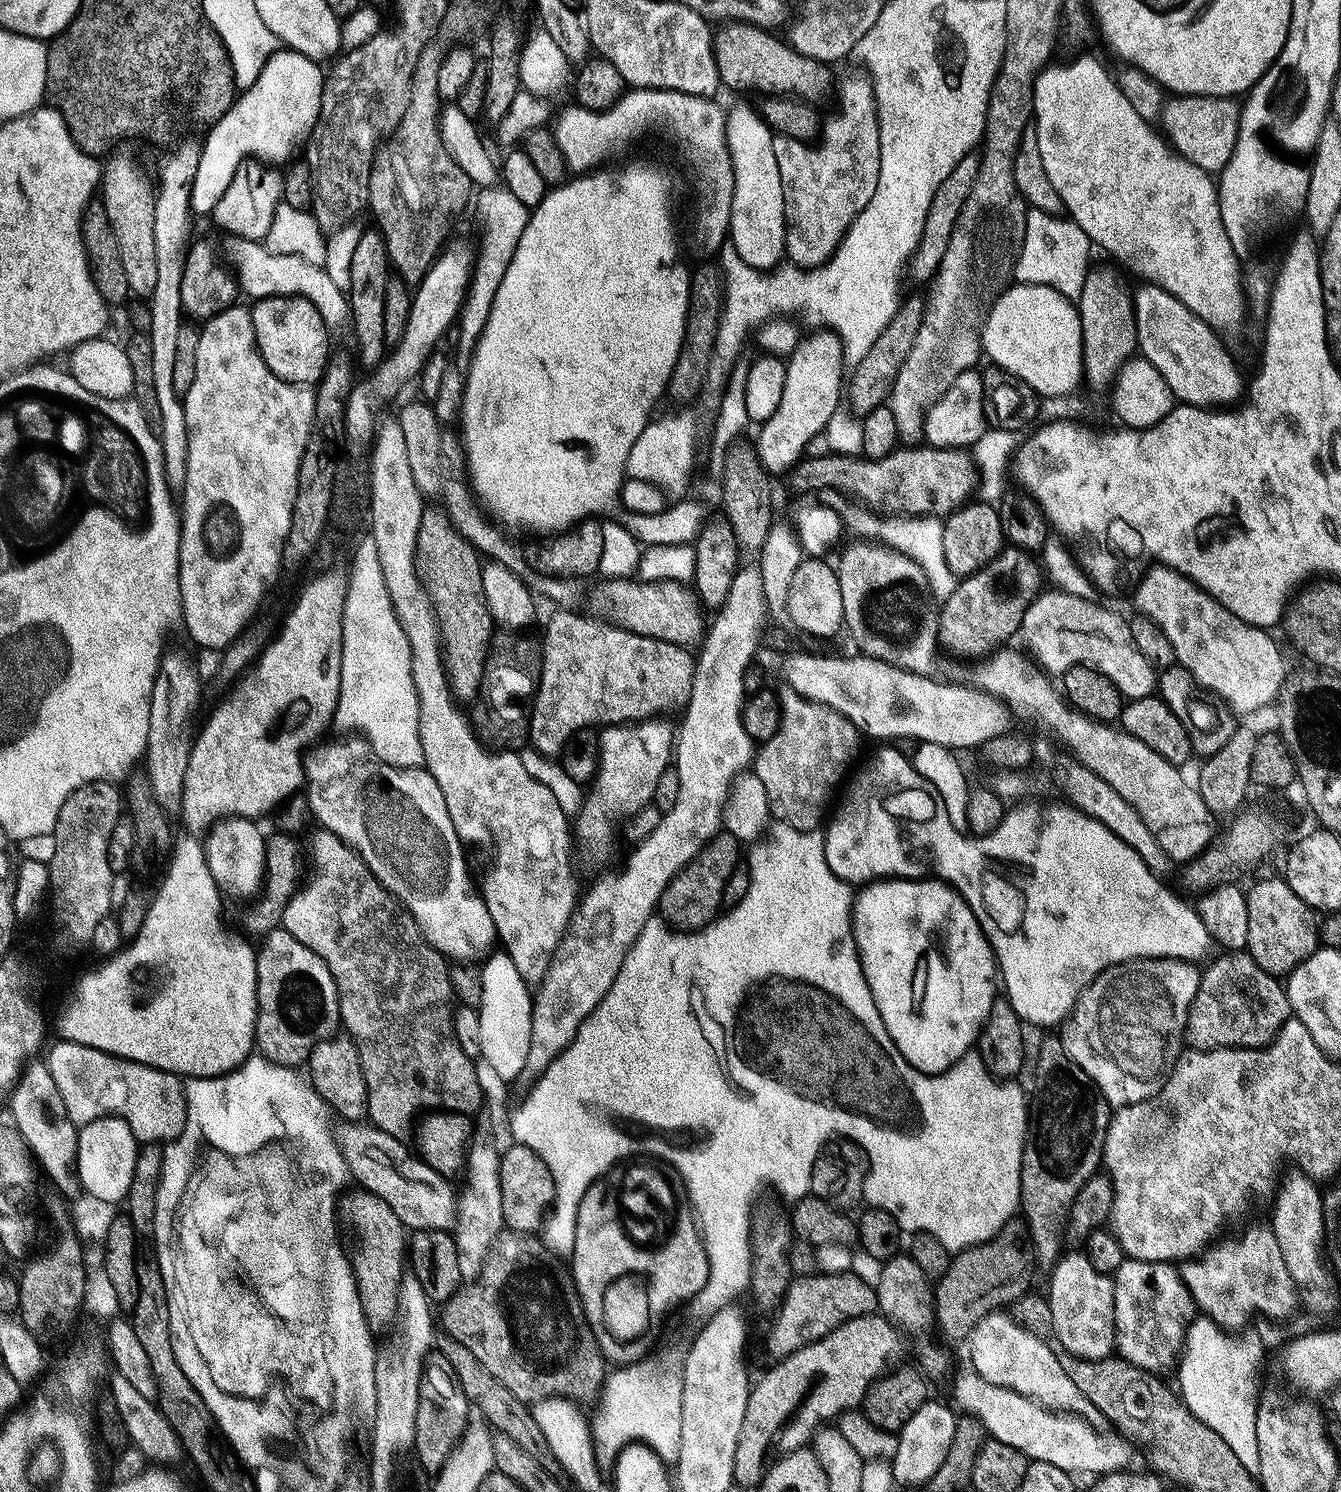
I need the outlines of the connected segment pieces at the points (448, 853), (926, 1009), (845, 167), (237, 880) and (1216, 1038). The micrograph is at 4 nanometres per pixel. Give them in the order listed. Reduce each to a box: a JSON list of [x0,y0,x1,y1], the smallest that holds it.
[[306,748,498,962],[852,878,998,1076],[774,71,880,268],[202,820,268,897],[1187,951,1292,1052]]

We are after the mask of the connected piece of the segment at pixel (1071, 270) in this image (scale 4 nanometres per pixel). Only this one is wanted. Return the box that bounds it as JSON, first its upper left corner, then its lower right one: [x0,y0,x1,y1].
[1014,206,1094,298]

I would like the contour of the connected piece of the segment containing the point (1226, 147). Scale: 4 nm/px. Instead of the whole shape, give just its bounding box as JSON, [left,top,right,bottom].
[1159,96,1240,174]

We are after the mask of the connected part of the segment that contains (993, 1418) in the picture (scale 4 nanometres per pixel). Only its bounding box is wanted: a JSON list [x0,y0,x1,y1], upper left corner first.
[955,1370,1133,1472]

